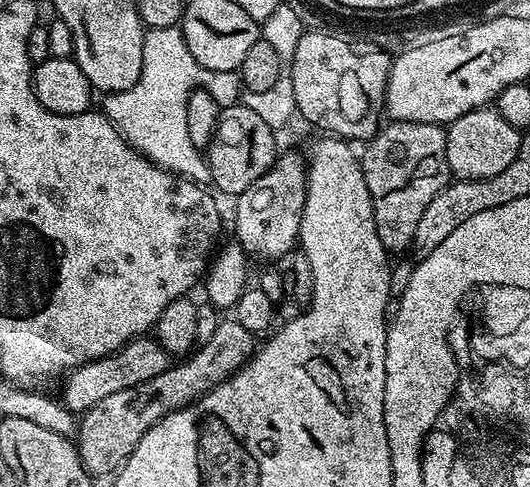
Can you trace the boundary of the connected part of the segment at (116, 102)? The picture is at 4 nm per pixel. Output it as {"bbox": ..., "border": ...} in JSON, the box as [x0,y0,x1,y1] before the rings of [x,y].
{"bbox":[101,26,241,185],"border":[[[182,26],[169,29],[147,29],[143,32],[141,53],[141,77],[137,85],[124,91],[113,91],[106,96],[101,106],[102,114],[112,120],[124,139],[139,150],[139,154],[152,159],[182,179],[192,179],[203,185],[210,180],[204,152],[189,141],[189,129],[185,122],[185,105],[189,93],[202,88],[217,101],[220,108],[232,107],[241,99],[241,80],[238,71],[204,71],[189,53],[185,45]]]}

